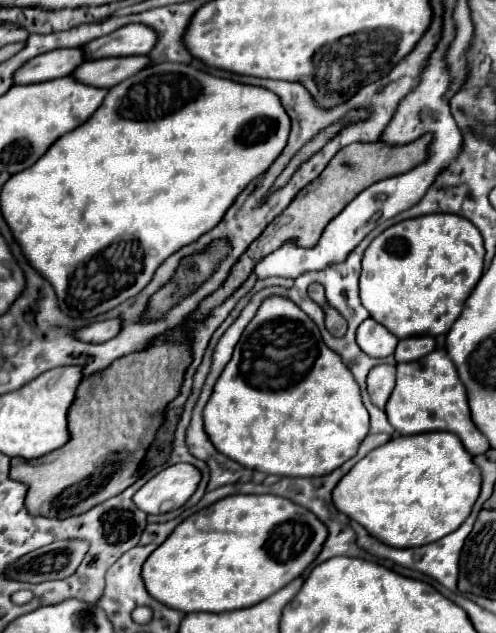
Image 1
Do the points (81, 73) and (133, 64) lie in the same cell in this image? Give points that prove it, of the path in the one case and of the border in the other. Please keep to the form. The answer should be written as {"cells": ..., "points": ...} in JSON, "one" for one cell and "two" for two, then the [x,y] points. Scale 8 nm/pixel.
{"cells":"one","points":[[111,64]]}

